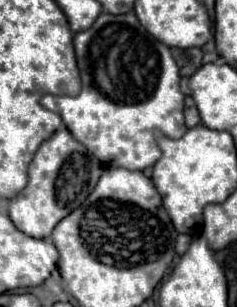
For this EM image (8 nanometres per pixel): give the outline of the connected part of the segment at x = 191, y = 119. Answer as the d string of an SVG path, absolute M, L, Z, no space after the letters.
M186 96L186 106L184 106L184 116L186 116L186 126L188 128L196 128L202 120L200 120L200 114L198 114L198 108L194 104L194 100L190 96Z

